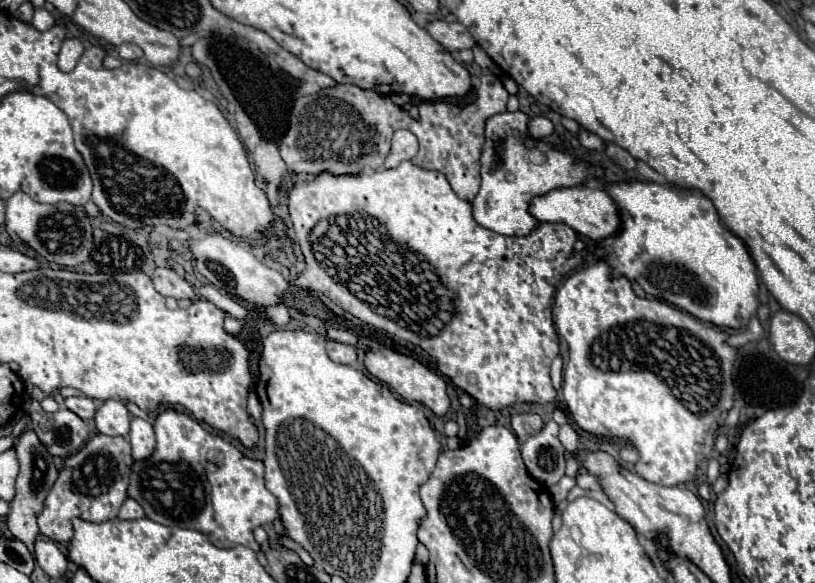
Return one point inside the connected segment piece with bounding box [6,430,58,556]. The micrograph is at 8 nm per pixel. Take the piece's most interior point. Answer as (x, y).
(37, 474)

